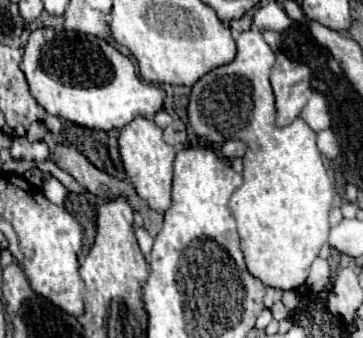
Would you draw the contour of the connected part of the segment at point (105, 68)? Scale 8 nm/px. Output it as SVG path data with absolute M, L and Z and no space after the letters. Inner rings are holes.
M38 28L30 34L22 58L30 94L52 116L74 124L110 130L124 128L134 118L150 118L164 110L168 94L162 88L142 82L130 58L120 54L106 40L82 34L78 40L60 38L52 28Z

